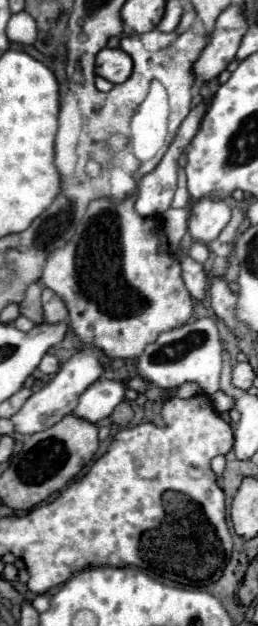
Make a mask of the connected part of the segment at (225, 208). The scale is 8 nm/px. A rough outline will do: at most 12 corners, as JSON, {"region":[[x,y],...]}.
{"region":[[195,202],[189,218],[193,242],[209,244],[227,226],[231,206]]}

